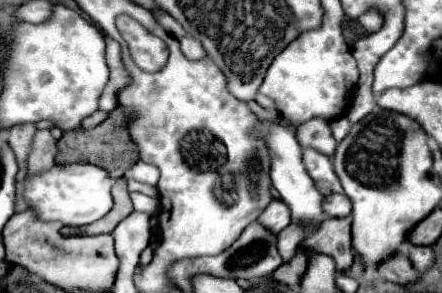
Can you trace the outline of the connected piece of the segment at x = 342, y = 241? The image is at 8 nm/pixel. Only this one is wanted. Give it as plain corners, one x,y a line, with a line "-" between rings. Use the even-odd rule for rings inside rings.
331,218
315,230
311,238
307,238
315,250
323,250
323,254
331,254
339,272
345,272
353,262
351,250
351,218

